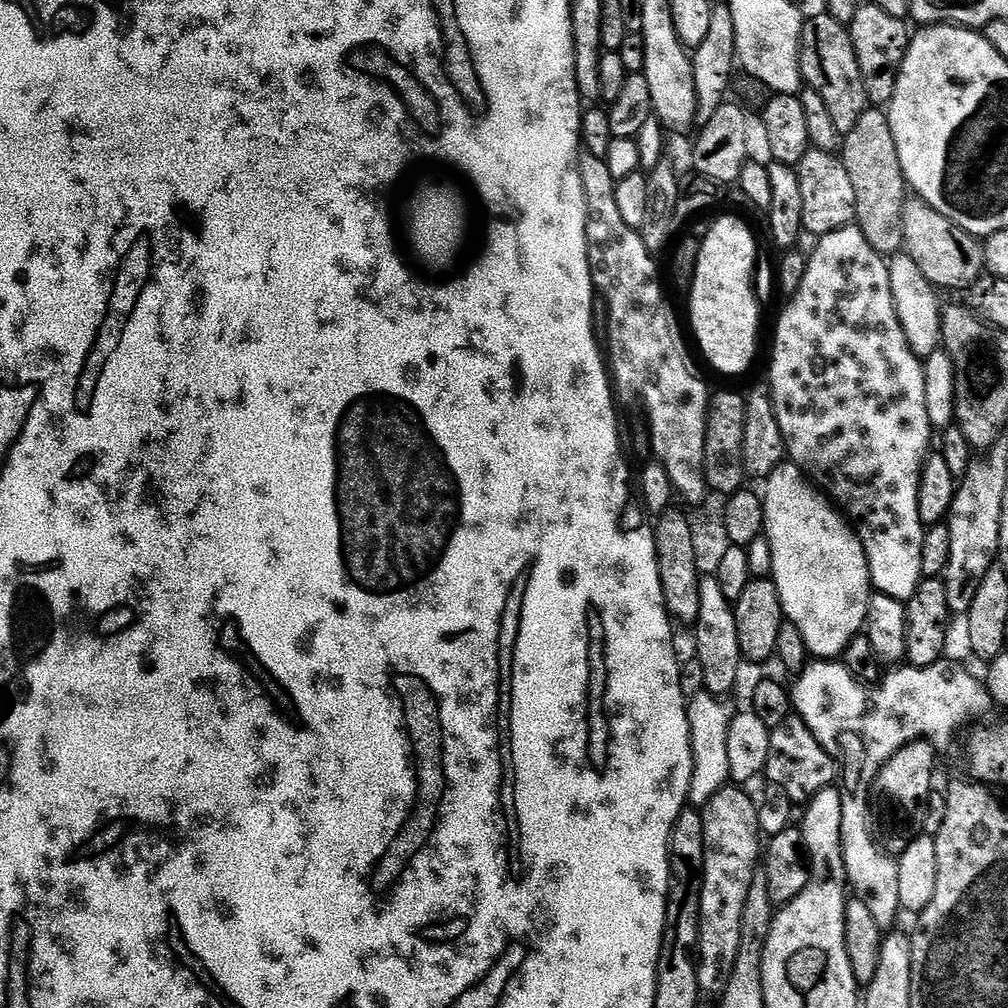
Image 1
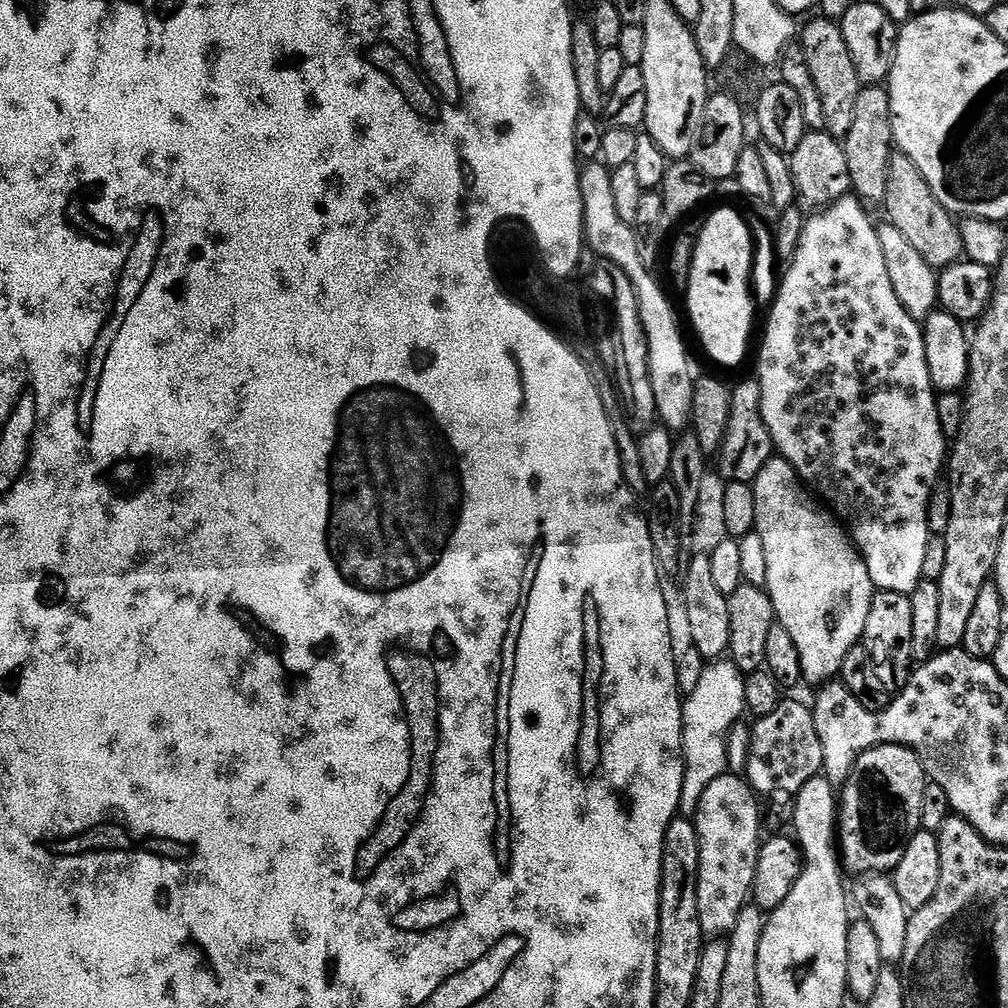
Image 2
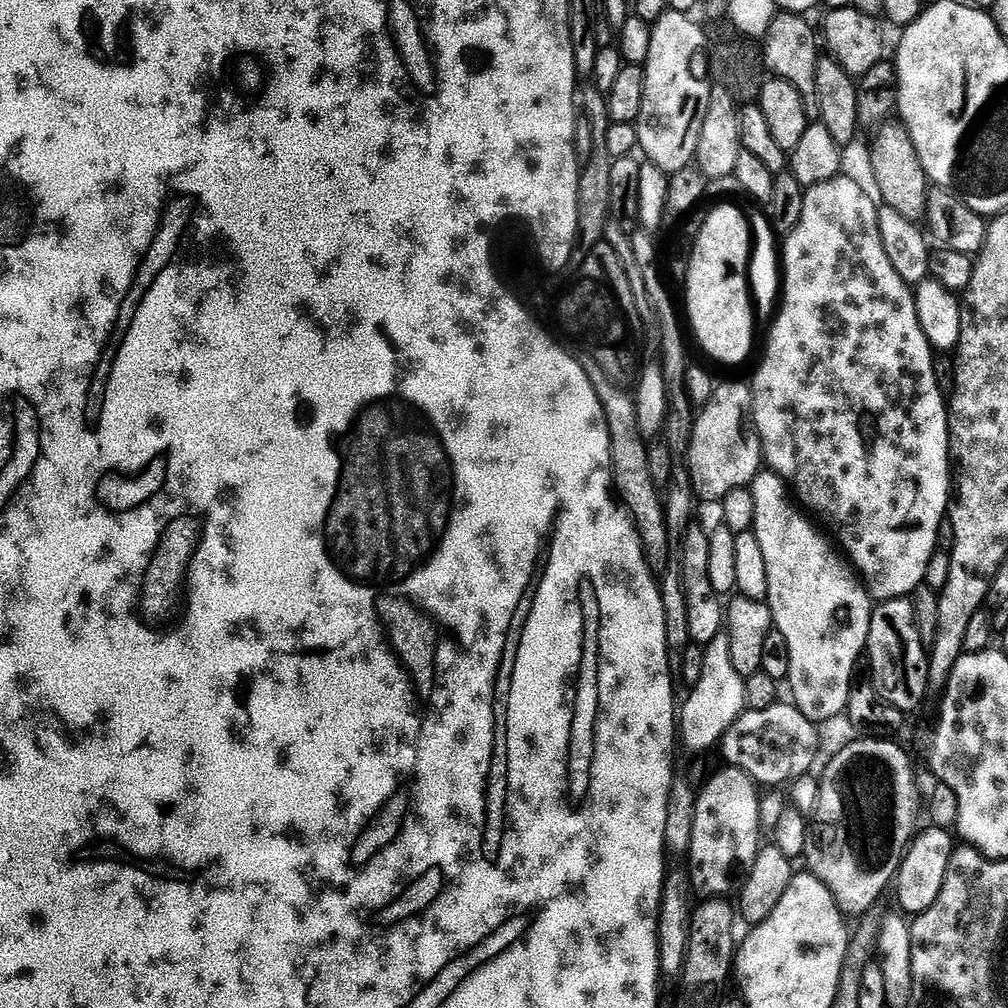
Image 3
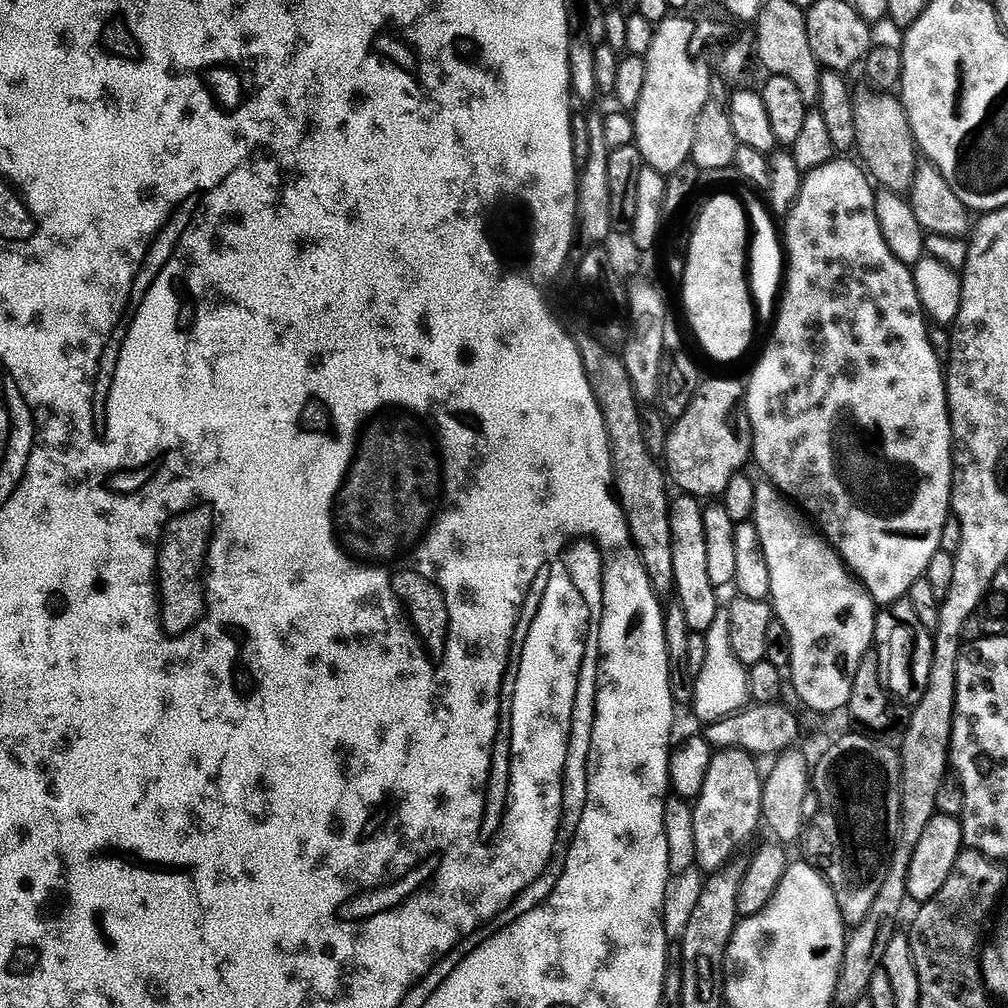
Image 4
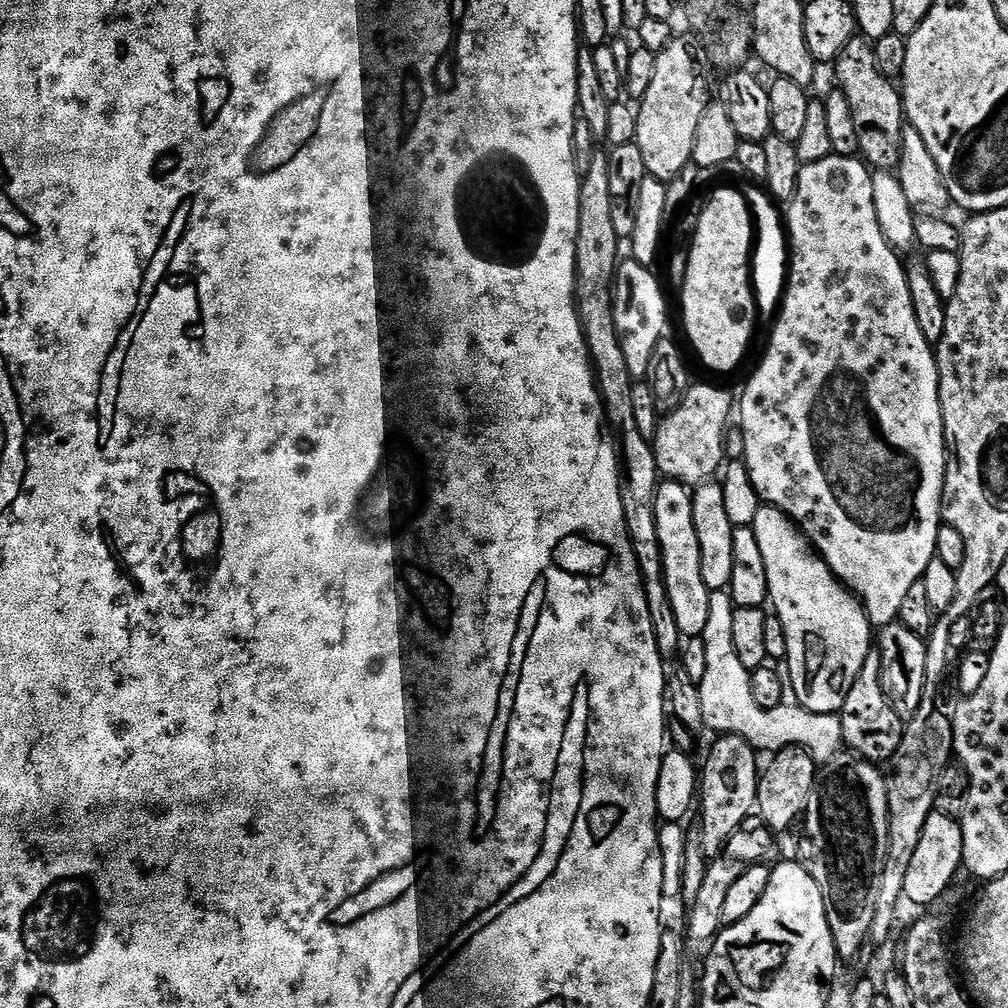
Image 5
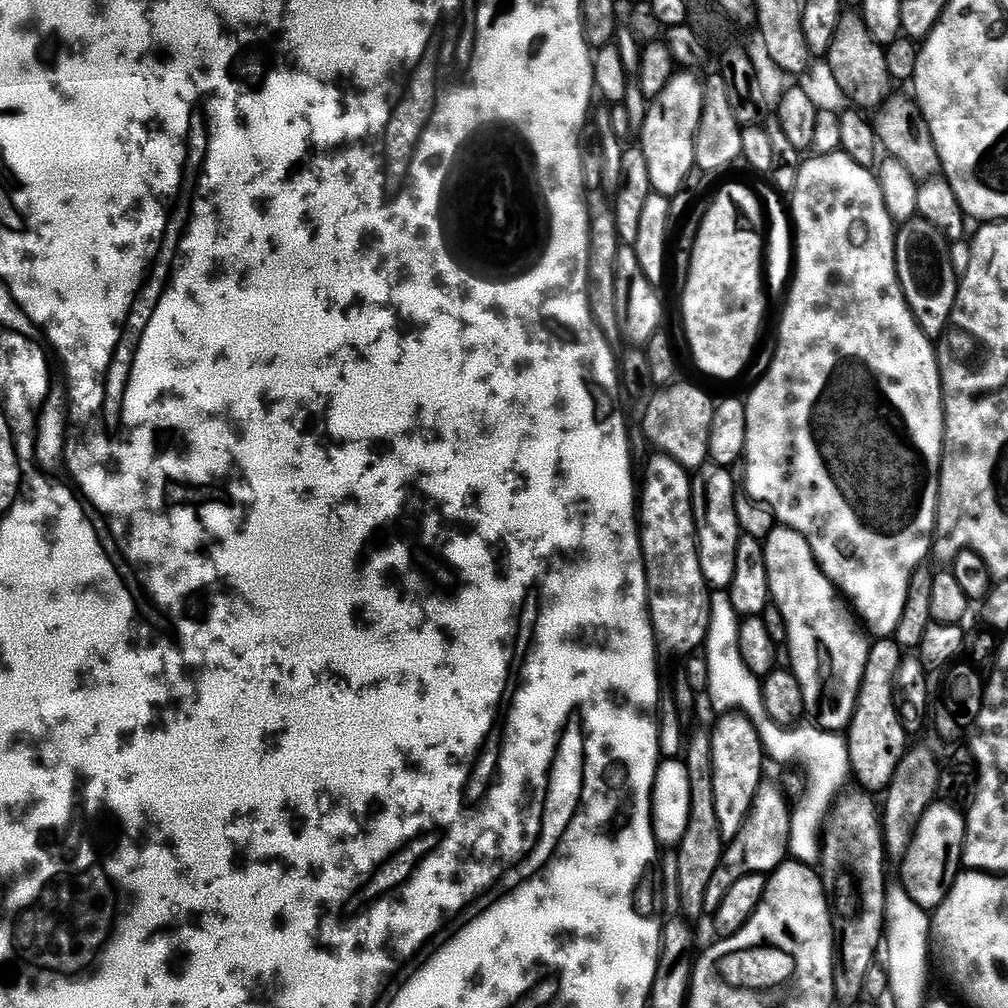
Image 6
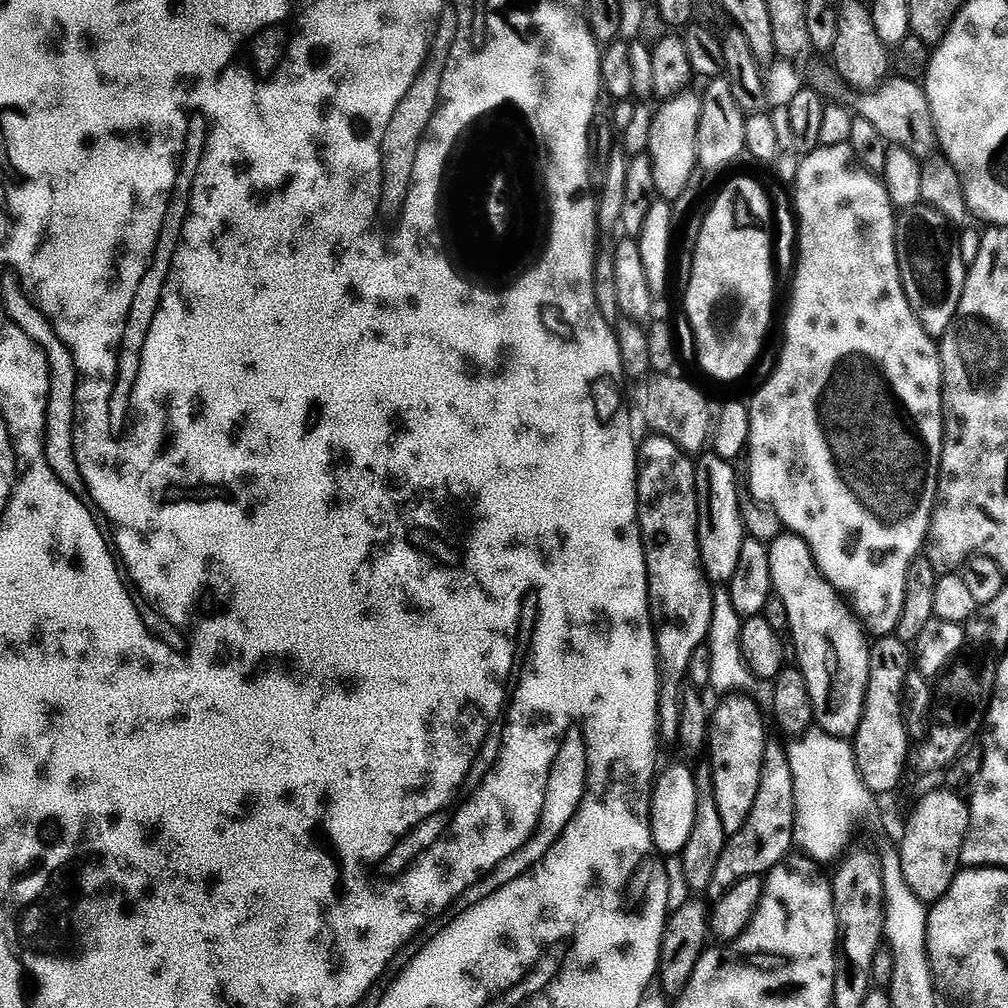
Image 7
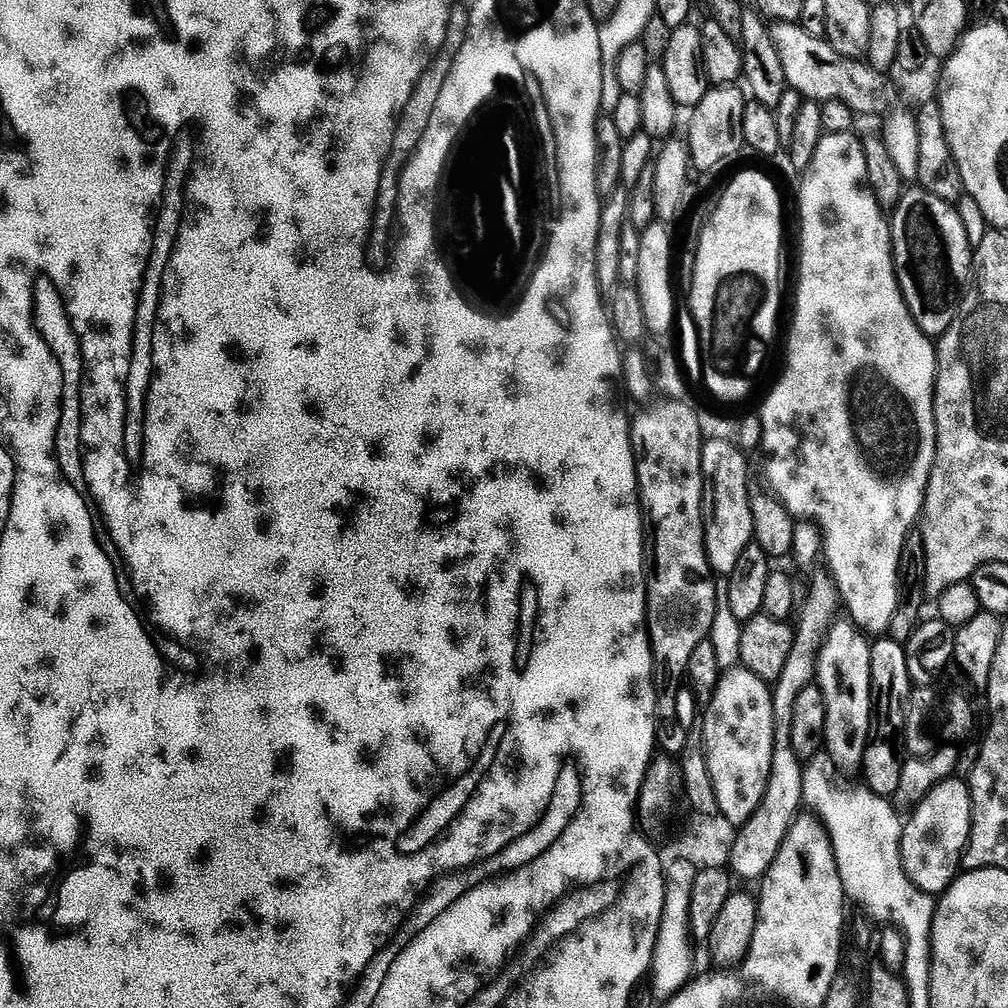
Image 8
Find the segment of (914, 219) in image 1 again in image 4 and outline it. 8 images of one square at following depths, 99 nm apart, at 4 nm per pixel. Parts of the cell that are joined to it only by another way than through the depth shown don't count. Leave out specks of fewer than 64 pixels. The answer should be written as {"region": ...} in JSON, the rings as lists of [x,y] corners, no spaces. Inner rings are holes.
{"region":[[[875,90],[867,91],[857,91],[854,96],[855,151],[860,152],[859,163],[883,191],[897,194],[911,193],[916,177],[918,149],[910,126],[910,118],[903,103],[895,95]]]}

